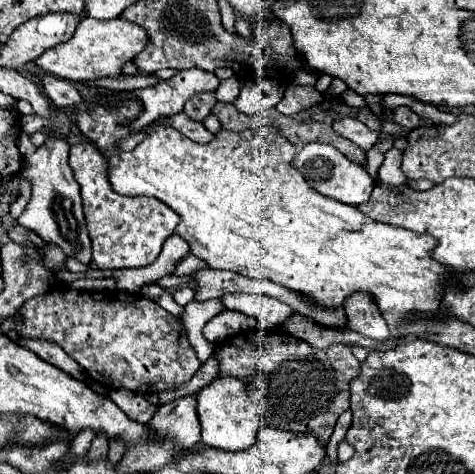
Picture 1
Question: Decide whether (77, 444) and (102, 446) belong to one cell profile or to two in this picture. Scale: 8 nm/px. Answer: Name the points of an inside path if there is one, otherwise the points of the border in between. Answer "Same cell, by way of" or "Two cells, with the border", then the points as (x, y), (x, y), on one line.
Two cells, with the border (87, 454), (87, 452), (89, 452), (90, 450), (90, 447), (92, 446), (92, 441), (94, 440), (95, 436)

